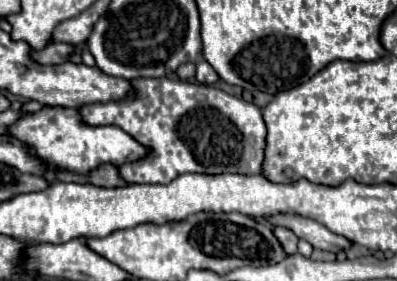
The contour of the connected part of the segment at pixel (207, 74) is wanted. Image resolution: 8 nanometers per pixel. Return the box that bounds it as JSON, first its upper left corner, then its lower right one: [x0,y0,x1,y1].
[196,61,220,85]

